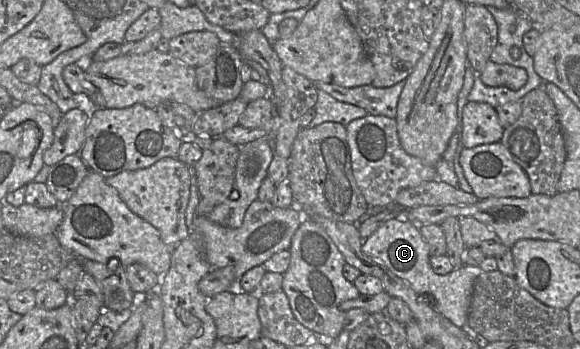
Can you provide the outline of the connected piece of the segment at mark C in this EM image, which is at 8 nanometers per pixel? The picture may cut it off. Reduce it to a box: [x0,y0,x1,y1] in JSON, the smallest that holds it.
[362,219,483,327]

